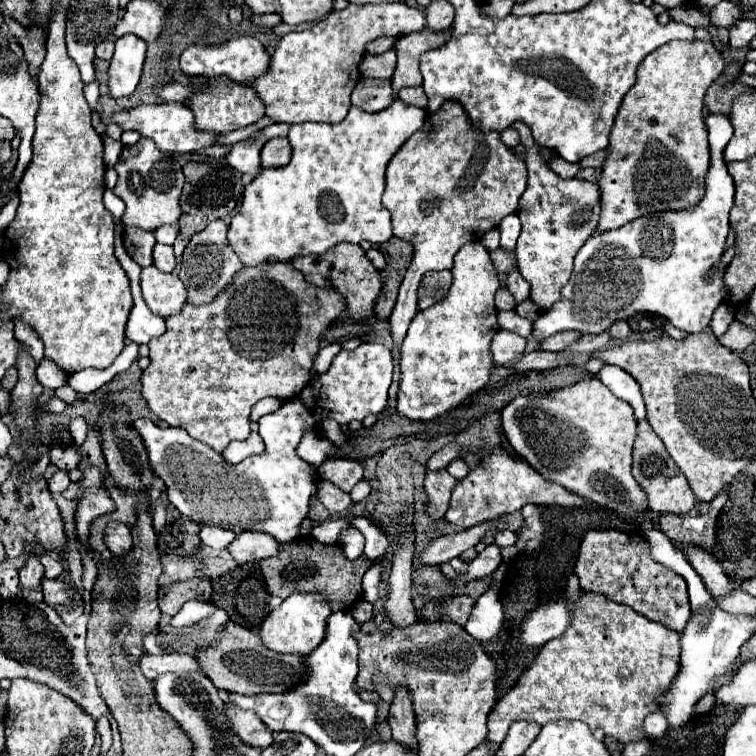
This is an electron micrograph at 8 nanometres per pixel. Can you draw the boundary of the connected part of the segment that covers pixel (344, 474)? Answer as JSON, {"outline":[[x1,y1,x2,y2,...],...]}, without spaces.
{"outline":[[327,459,323,465,317,467,321,479,331,481,341,491,349,493,355,483,363,479,363,467,355,459]]}

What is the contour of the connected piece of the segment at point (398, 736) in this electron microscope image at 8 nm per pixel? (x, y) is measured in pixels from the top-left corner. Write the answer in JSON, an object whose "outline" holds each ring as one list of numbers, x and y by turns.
{"outline":[[407,687,395,689,395,697,389,709,389,725,393,729,393,739,405,745,417,747,415,741,415,717,413,717,413,701]]}

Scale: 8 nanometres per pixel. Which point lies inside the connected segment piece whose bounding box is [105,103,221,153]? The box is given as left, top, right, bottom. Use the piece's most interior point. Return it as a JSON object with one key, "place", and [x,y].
{"place":[171,125]}

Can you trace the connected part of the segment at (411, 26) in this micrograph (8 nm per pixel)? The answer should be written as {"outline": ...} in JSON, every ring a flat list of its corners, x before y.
{"outline":[[349,3,341,11,331,11,327,19,319,21,307,31,295,31,287,33,277,49,271,53,271,65,269,71,255,77,251,81,251,87,257,91,259,99,265,105,265,115,273,119,275,123,305,123,305,121,317,121,317,123,339,123,349,107,349,95,353,87,359,81,359,61,365,55,367,43,375,41,377,37,391,35,391,37,403,37,413,31,425,29,425,15,419,9,413,9,405,3,383,3,383,5,355,5]]}

